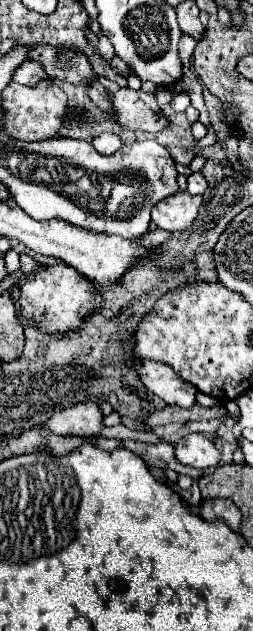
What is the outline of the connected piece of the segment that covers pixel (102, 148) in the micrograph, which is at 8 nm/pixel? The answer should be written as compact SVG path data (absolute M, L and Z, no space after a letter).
M103 132L103 134L93 138L93 146L95 146L95 150L99 154L111 156L111 154L115 154L121 148L121 140L119 140L119 136L115 136L111 132Z

